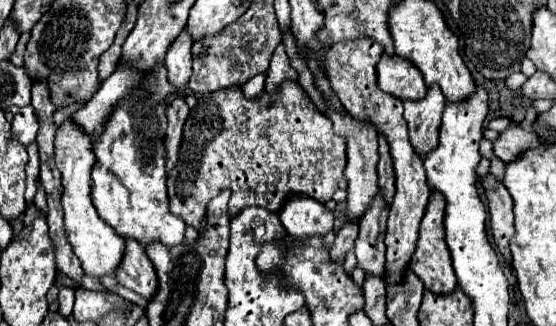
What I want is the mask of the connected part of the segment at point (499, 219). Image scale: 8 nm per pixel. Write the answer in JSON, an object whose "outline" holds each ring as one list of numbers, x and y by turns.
{"outline":[[487,173,481,177,481,185,487,195,487,207,489,207,489,223,491,223,491,233,497,249,503,253,507,265,511,265,511,249,509,249,509,239,515,233,513,229,513,199,509,191,501,185,501,181]]}

